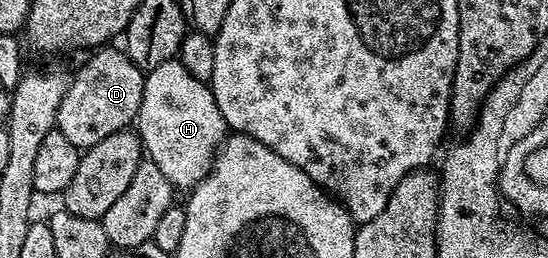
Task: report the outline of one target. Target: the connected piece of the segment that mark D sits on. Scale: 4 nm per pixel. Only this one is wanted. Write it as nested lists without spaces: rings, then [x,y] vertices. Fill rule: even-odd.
[[[99,48],[95,54],[67,83],[67,91],[59,105],[59,111],[55,117],[58,130],[69,139],[69,144],[80,148],[86,148],[105,140],[105,136],[113,136],[113,132],[128,129],[138,119],[141,108],[141,96],[143,95],[144,71],[140,70],[133,60],[127,58],[122,49],[107,50],[111,48]]]

